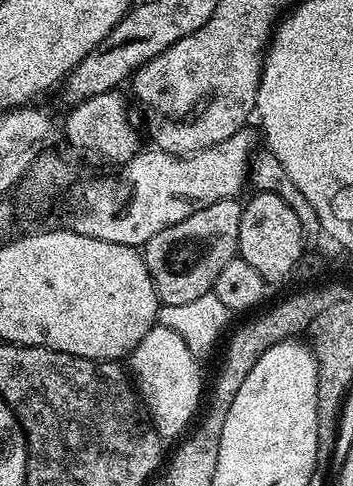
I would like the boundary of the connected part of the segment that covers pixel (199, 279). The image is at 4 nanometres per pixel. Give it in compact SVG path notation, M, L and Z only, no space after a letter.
M237 198L219 200L191 212L187 220L163 228L151 240L145 243L143 253L147 272L157 289L157 297L166 306L187 304L199 300L199 296L210 293L223 268L232 258L238 257L239 220L242 203Z

